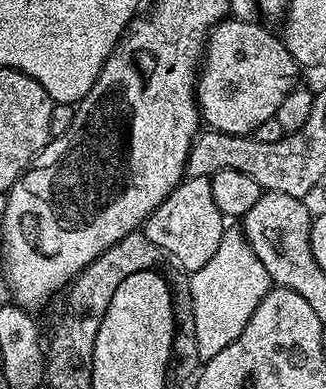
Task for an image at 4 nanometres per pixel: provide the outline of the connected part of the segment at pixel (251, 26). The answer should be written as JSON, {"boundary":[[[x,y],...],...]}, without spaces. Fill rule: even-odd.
{"boundary":[[[227,17],[211,29],[196,88],[200,119],[207,128],[229,135],[250,135],[260,124],[274,117],[284,97],[288,97],[288,93],[299,82],[299,65],[286,48],[285,42],[261,25],[266,26],[258,21]]]}

